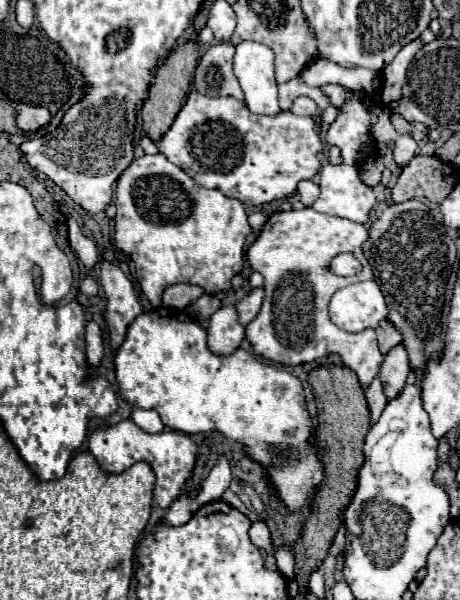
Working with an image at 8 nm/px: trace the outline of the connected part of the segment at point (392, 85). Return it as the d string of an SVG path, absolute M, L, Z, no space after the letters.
M415 39L415 43L409 43L407 47L403 47L403 51L399 51L399 55L383 69L383 85L375 95L375 101L379 105L389 103L391 99L399 99L401 87L407 81L407 75L405 75L407 67L421 47L423 47L421 39Z

